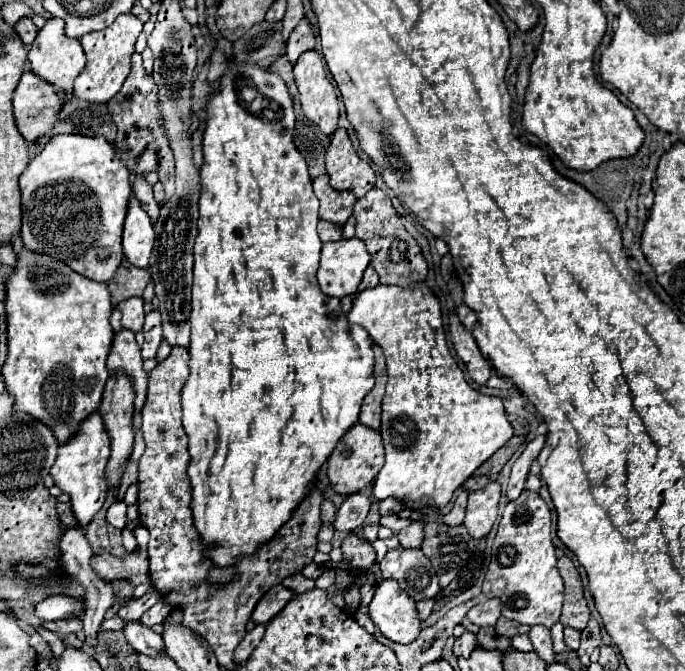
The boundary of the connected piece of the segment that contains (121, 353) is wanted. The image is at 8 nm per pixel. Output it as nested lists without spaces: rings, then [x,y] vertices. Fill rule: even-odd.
[[[127,328],[115,334],[111,344],[111,354],[107,356],[107,368],[109,372],[125,372],[131,376],[137,398],[135,398],[135,410],[139,412],[145,404],[147,396],[147,374],[143,370],[143,358],[141,350],[135,342],[135,334]]]

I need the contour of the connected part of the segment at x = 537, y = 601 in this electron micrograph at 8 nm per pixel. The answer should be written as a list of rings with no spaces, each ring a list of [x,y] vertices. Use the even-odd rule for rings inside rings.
[[[525,490],[517,500],[505,506],[497,536],[493,542],[493,560],[487,570],[483,594],[487,598],[499,598],[503,602],[503,616],[519,624],[529,624],[529,626],[543,624],[551,628],[559,620],[561,606],[563,606],[563,580],[557,570],[555,546],[551,542],[551,512],[537,492]]]

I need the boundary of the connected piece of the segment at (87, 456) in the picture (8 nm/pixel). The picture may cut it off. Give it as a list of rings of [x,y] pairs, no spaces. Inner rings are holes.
[[[93,412],[73,434],[73,438],[65,444],[59,446],[59,454],[55,464],[51,466],[51,476],[55,480],[55,486],[59,486],[63,492],[71,496],[71,506],[75,512],[75,518],[79,520],[81,528],[85,528],[95,512],[103,506],[107,492],[109,492],[109,482],[105,478],[105,466],[111,456],[111,440],[105,430],[103,418],[99,412]]]

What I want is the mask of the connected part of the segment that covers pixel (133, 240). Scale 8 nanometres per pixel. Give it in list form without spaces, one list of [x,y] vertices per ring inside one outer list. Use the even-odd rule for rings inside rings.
[[[131,198],[131,206],[125,218],[125,230],[123,230],[123,252],[125,258],[137,266],[137,268],[147,268],[149,266],[149,256],[153,250],[155,242],[155,230],[153,222],[147,216],[147,212]]]

